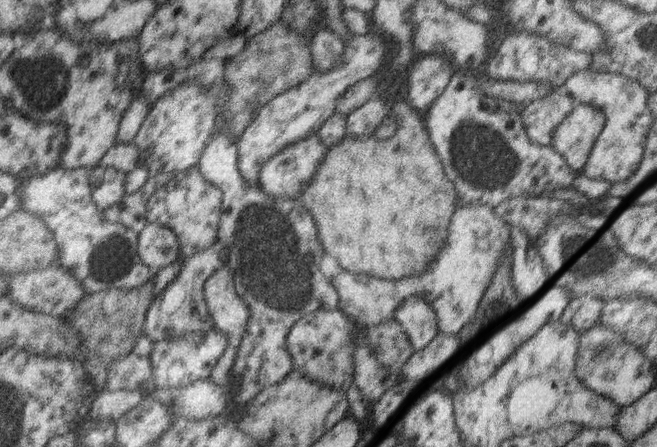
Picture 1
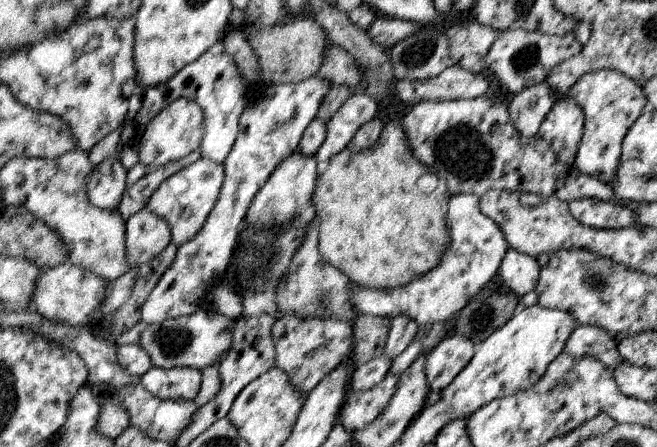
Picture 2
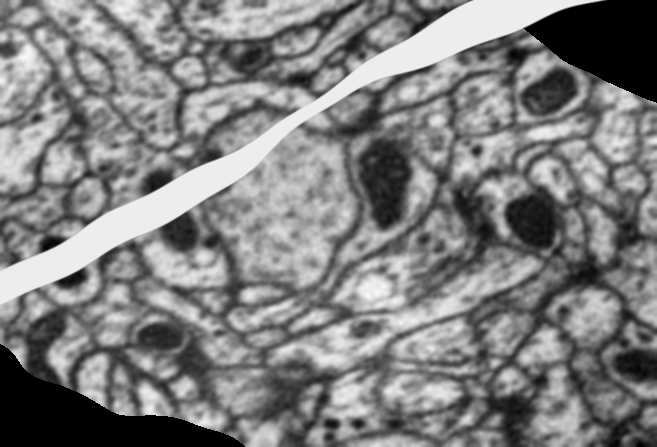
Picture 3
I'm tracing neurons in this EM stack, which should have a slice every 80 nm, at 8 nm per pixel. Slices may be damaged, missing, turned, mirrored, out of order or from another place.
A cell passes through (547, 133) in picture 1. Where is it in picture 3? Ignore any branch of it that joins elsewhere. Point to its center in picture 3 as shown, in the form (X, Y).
(88, 198)

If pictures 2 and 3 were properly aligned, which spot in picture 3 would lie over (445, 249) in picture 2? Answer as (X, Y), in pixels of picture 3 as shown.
(235, 126)

